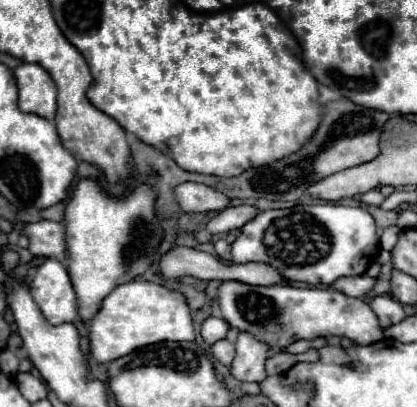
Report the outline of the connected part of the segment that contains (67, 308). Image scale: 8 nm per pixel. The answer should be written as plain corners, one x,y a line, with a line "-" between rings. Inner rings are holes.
47,258
35,272
31,294
49,324
77,320
77,296
67,274
67,268
53,258

